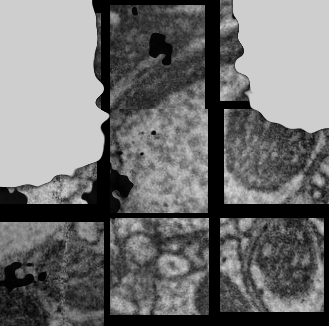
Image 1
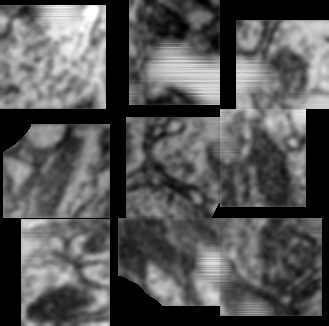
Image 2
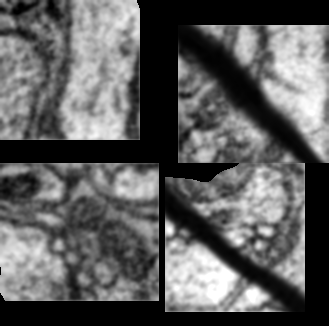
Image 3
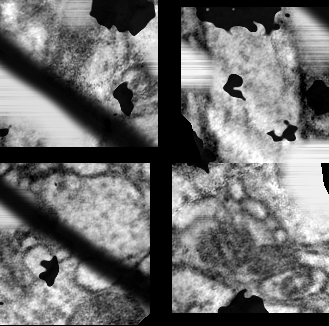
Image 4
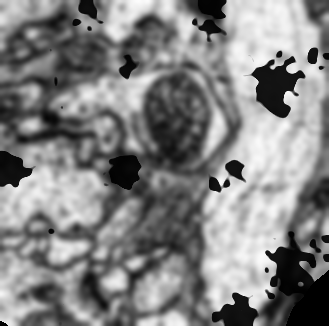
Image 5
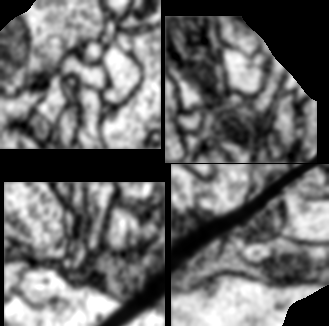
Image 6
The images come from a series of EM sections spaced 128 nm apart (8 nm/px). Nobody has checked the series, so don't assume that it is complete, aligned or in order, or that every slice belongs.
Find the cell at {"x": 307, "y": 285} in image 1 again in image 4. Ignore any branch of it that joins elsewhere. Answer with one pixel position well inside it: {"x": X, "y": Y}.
{"x": 99, "y": 218}

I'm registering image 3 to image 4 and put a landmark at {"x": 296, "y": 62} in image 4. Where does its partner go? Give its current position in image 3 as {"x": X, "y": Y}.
{"x": 42, "y": 128}

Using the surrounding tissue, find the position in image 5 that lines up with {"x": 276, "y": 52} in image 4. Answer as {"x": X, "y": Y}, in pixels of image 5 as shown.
{"x": 222, "y": 231}

